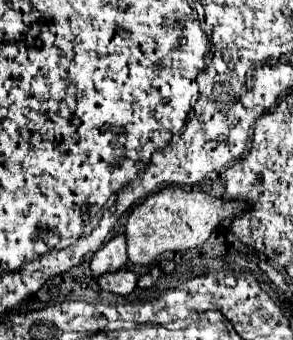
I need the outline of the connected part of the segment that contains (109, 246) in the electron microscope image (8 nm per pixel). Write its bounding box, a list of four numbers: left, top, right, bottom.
[91,236,127,278]

